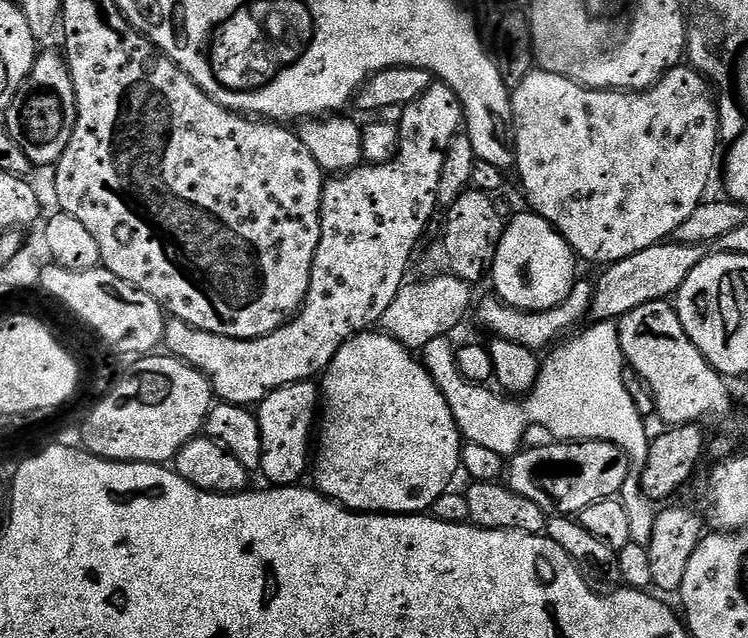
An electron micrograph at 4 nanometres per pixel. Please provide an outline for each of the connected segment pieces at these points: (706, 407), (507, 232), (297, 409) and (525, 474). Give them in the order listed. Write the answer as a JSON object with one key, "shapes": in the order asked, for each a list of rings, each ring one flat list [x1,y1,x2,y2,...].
{"shapes":[[[667,300,658,302,646,302,646,306,638,306,638,310,630,310,618,321,620,329,620,341,622,342,622,354,627,367,632,368,646,382,656,399,656,416,665,420,665,425,681,426,684,424,700,424,707,416,724,416,732,408,732,396,728,393,729,381,721,376,710,362,690,342,690,334,682,330,682,318,678,318,675,307]],[[523,210,504,226,498,254,494,254,490,284,496,287,495,295,505,304,523,312,554,310,574,290,578,273,578,257,562,234,546,218,531,210]],[[311,380,294,382,271,392,261,400,256,421,262,430,262,462,260,472,272,486,296,486,301,483,304,471,310,468,310,453,314,448,314,429,318,424,318,409,322,392]],[[601,440,548,442,541,448,528,448,516,453,506,464,506,486,522,498,530,498,534,506,551,518,579,517,586,506,599,500,611,500,624,492,624,484,633,475,634,465,624,449]]]}

